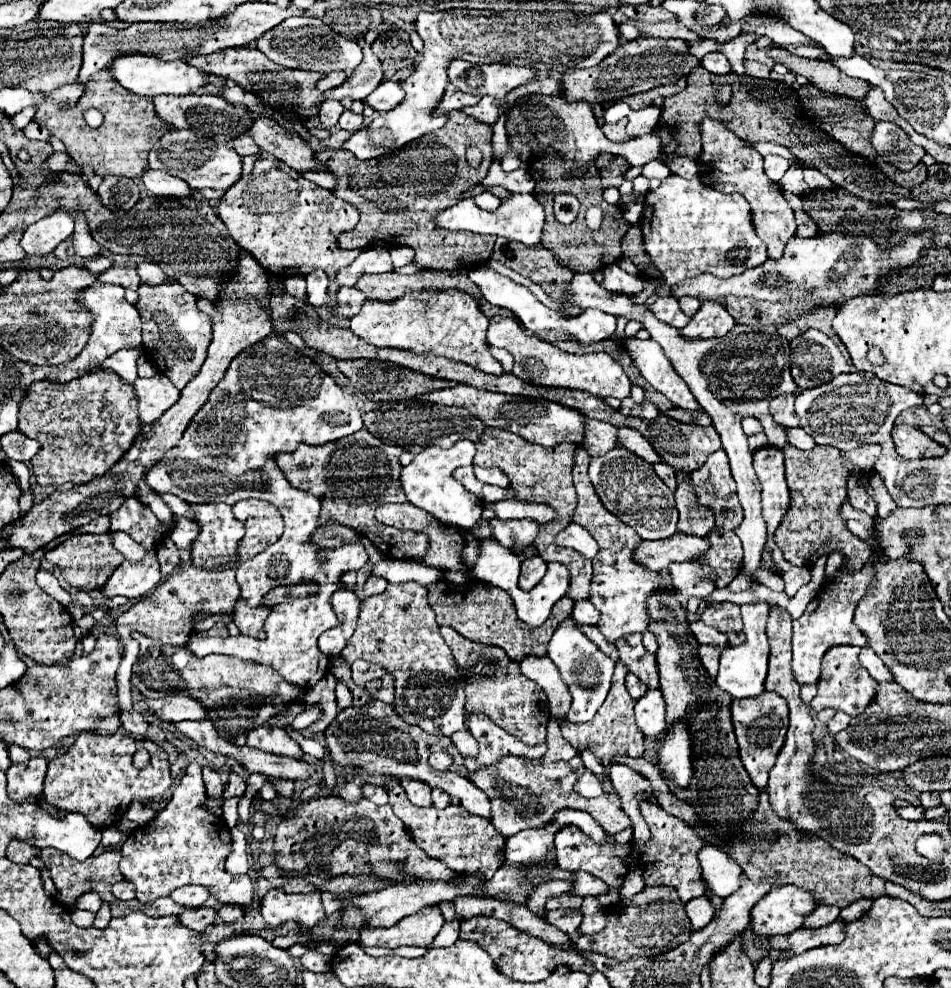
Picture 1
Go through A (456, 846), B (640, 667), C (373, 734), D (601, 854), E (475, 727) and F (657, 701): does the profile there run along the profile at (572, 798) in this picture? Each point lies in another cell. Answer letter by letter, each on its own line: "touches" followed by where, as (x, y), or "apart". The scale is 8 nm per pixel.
A: touches (496, 829)
B: apart
C: touches (480, 790)
D: touches (620, 831)
E: touches (501, 758)
F: apart

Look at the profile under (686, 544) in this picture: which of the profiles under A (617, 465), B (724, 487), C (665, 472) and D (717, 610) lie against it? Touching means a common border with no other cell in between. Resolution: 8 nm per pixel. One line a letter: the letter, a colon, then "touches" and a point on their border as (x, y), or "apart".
A: touches (660, 538)
B: touches (705, 550)
C: apart
D: apart

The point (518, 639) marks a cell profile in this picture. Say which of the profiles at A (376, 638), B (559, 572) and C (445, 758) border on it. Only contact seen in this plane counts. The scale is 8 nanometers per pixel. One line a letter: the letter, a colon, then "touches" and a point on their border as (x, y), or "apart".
A: touches (435, 617)
B: touches (516, 613)
C: apart

